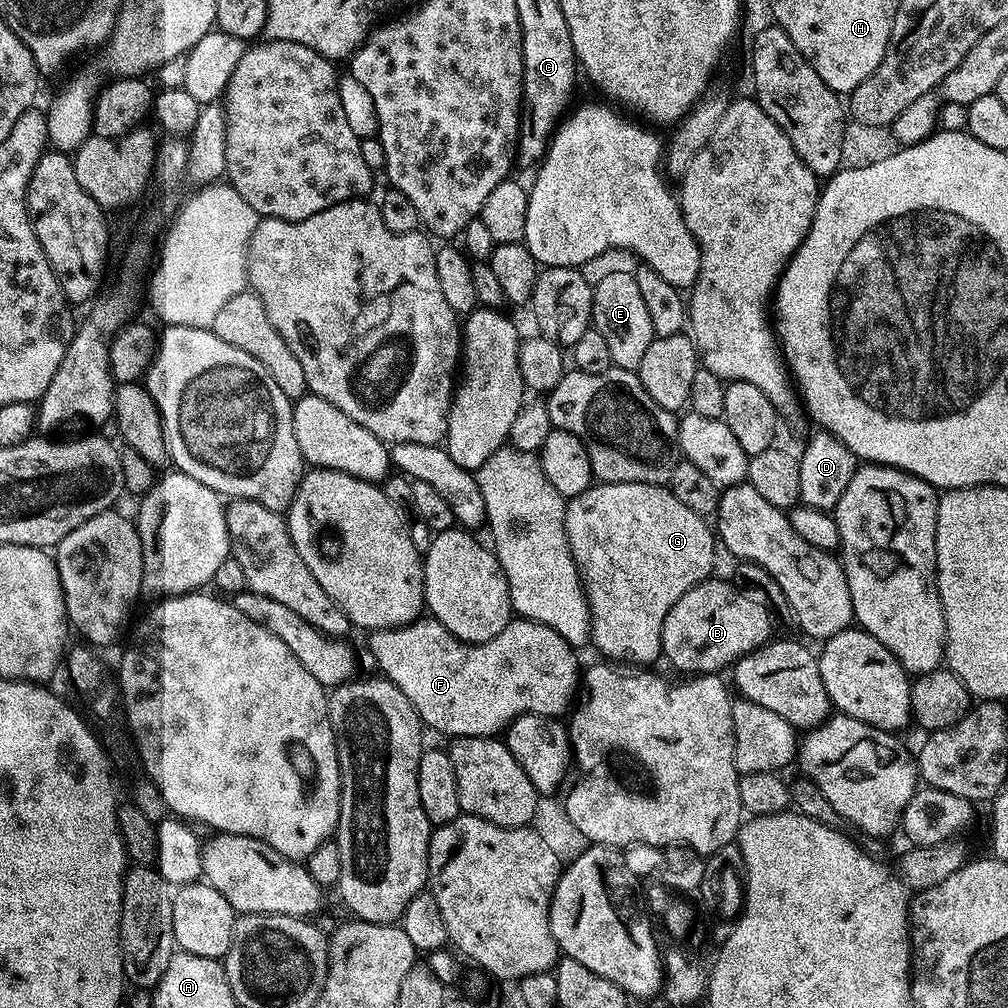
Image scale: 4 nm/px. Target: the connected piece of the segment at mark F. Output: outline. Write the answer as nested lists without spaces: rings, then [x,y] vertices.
[[[421,618],[401,628],[377,628],[369,631],[367,636],[368,652],[376,659],[383,679],[394,682],[394,686],[410,698],[410,706],[414,706],[420,715],[420,723],[425,729],[433,728],[447,738],[496,736],[507,729],[515,716],[527,712],[563,717],[569,711],[582,680],[582,664],[572,653],[575,652],[573,645],[568,644],[558,630],[550,630],[550,626],[542,626],[533,620],[513,619],[502,634],[481,644],[459,640],[442,626],[442,622],[431,618]]]

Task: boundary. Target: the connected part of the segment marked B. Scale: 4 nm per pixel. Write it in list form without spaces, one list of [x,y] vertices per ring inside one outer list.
[[[709,578],[703,580],[698,586],[686,590],[678,602],[666,614],[666,622],[662,622],[662,642],[660,651],[663,659],[669,660],[680,674],[716,674],[729,666],[735,665],[736,661],[747,652],[767,644],[774,632],[774,625],[768,616],[768,611],[754,598],[750,598],[745,592],[740,591],[735,583],[724,580]]]

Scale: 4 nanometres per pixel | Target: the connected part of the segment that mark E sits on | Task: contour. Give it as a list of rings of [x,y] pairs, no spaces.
[[[608,272],[592,289],[592,324],[600,331],[602,338],[610,345],[610,358],[618,368],[639,369],[642,354],[654,338],[650,310],[638,290],[635,275],[629,272]]]

